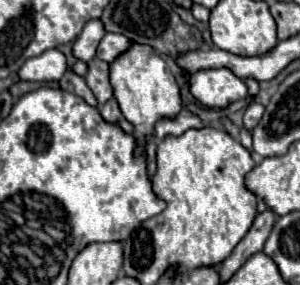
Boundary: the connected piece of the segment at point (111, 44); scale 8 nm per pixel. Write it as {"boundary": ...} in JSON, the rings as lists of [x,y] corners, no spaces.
{"boundary":[[[106,32],[106,36],[98,44],[96,58],[104,60],[104,62],[112,62],[118,54],[122,54],[122,50],[126,50],[126,46],[130,46],[130,42],[128,42],[128,38],[124,34]]]}

